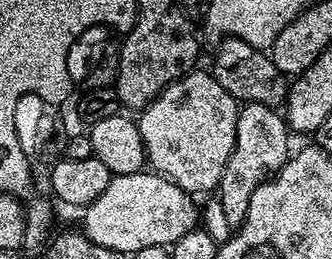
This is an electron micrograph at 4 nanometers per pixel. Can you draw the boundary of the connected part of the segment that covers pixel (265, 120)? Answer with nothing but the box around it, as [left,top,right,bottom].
[219,104,291,227]

